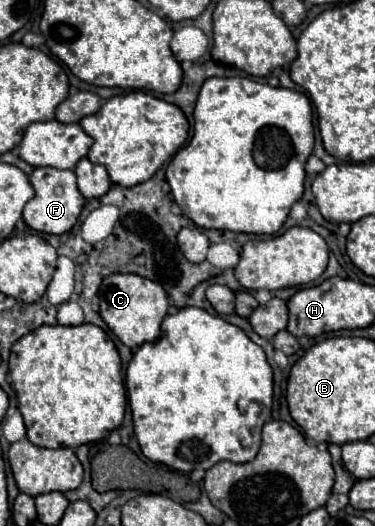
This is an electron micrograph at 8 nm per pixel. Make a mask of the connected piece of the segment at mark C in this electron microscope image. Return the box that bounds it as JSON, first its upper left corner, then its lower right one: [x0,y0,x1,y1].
[98,273,168,349]

